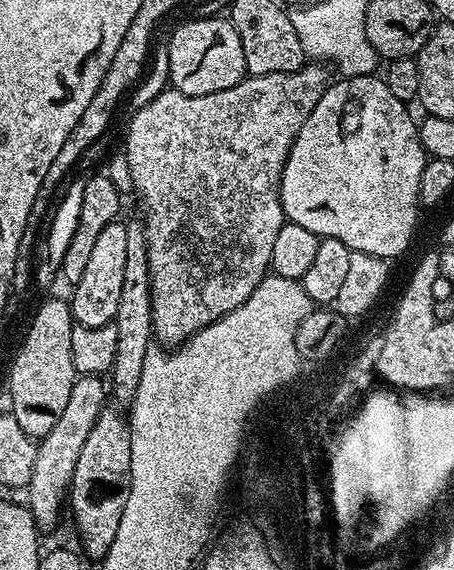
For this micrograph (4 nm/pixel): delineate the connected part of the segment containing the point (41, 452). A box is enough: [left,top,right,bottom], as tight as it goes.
[28,375,108,529]

